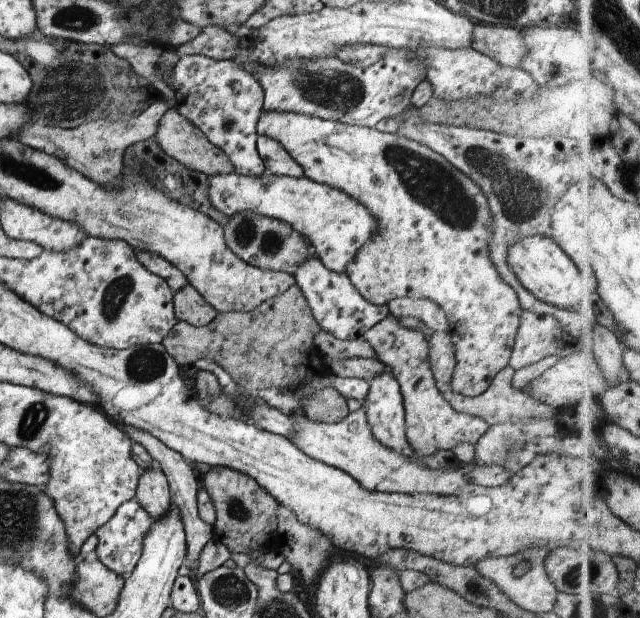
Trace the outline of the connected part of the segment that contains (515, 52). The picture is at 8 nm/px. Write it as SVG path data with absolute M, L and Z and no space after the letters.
M474 22L470 46L514 69L518 68L520 60L528 51L518 29L479 22Z

